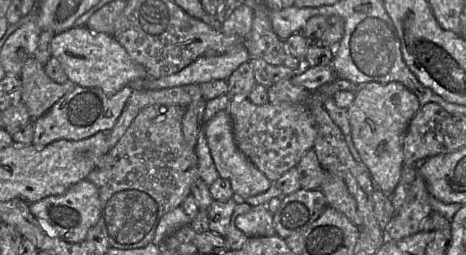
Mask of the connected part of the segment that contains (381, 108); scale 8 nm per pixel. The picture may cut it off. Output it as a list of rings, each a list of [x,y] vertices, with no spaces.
[[[368,82],[359,86],[359,89],[355,92],[352,104],[347,109],[353,145],[361,161],[367,167],[375,183],[375,189],[378,188],[388,196],[392,195],[400,181],[404,165],[404,137],[411,119],[419,110],[420,106],[418,98],[399,82],[390,82],[387,84]]]

